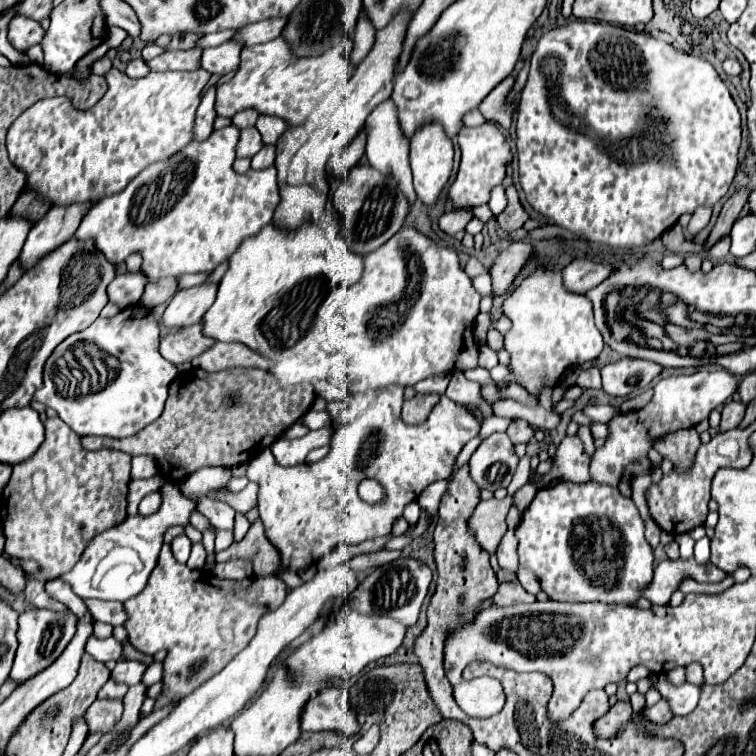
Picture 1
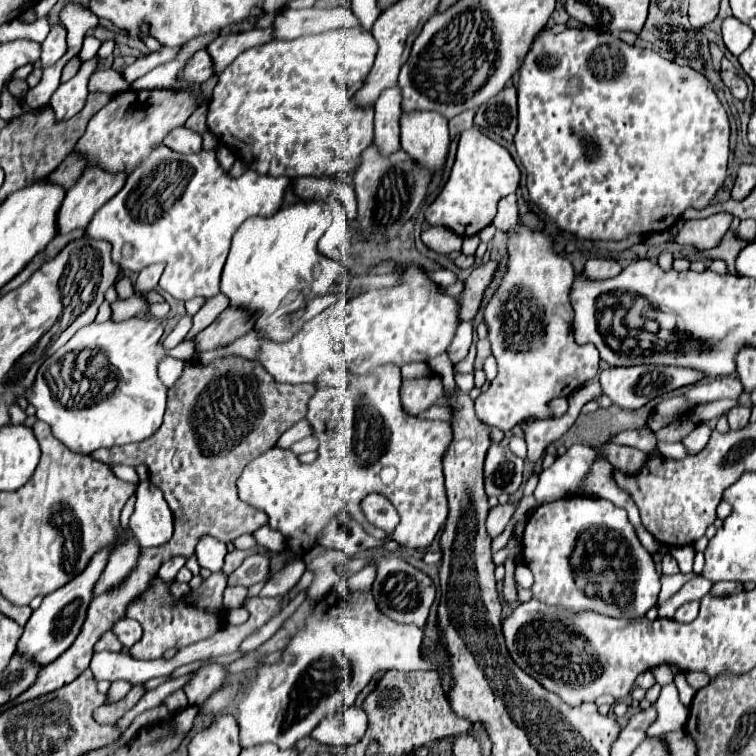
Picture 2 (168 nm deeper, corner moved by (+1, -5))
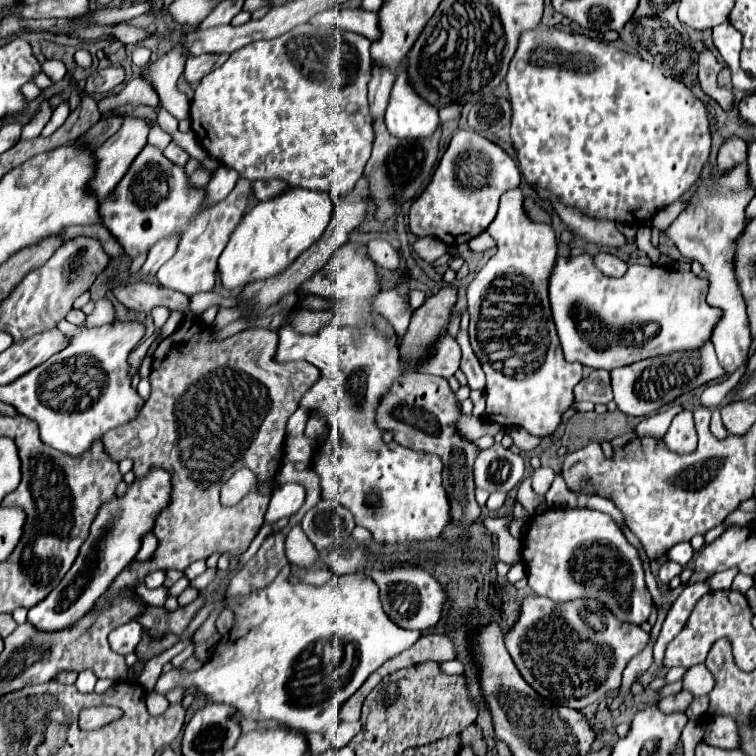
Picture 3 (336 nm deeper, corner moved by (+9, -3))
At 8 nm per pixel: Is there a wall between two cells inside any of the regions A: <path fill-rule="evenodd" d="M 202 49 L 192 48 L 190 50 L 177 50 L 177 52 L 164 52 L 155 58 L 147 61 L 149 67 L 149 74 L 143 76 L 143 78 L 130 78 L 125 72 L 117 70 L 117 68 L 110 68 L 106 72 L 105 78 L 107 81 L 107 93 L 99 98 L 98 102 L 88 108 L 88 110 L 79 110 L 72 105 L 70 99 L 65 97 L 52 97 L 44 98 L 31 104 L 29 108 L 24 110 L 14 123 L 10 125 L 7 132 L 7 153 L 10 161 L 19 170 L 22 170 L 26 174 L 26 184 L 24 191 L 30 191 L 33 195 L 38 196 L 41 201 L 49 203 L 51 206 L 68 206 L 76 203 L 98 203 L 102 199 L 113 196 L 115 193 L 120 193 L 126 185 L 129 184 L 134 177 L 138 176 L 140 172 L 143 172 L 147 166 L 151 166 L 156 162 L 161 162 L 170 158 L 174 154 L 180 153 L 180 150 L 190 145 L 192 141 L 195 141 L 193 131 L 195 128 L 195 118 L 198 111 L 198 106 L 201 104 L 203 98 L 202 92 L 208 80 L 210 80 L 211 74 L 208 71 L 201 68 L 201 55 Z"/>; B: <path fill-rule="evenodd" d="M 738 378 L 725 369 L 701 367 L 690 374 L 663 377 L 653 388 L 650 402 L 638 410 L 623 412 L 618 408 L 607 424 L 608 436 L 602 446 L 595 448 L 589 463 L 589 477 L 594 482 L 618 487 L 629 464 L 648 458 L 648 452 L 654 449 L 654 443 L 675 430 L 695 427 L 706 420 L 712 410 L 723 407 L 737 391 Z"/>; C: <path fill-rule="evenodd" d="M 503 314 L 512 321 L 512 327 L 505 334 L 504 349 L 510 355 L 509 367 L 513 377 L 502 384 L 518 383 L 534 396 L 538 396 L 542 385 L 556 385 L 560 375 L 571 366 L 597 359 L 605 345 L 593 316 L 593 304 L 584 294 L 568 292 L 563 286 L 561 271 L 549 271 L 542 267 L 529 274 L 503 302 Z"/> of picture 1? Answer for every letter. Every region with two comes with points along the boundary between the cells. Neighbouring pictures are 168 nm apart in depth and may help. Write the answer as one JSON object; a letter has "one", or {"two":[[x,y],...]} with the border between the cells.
{"A":{"two":[[200,67],[190,70],[168,69],[151,71]]},"B":"one","C":"one"}

